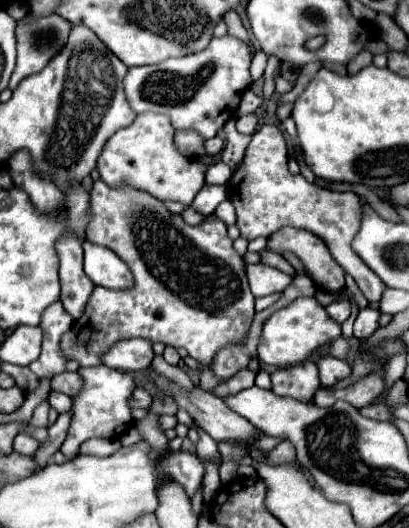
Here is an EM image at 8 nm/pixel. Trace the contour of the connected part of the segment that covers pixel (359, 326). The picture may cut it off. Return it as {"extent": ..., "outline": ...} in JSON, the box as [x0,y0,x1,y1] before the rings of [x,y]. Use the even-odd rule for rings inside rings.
{"extent":[354,308,380,340],"outline":[[[364,308],[358,312],[358,318],[354,322],[354,332],[360,332],[360,334],[354,334],[358,340],[364,340],[368,336],[372,336],[380,324],[378,324],[378,318],[380,318],[380,310],[372,310],[372,308]]]}

